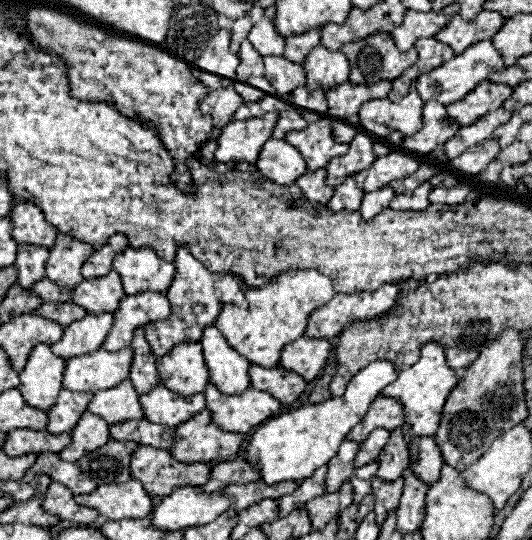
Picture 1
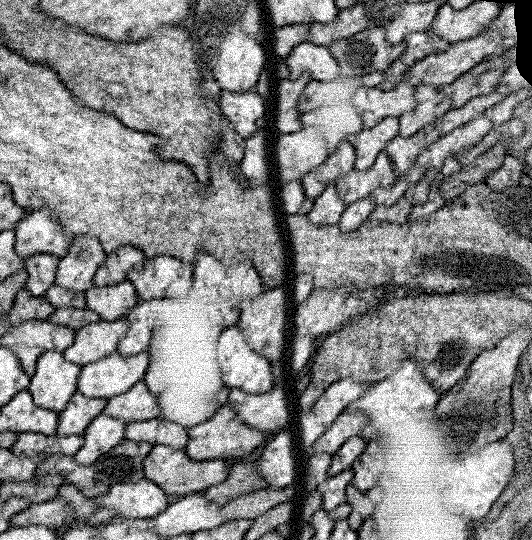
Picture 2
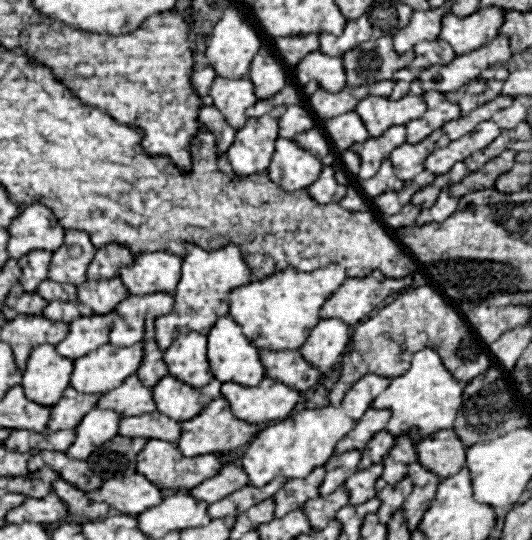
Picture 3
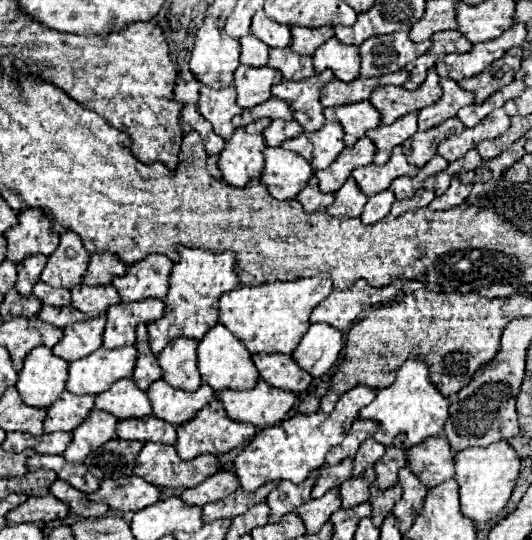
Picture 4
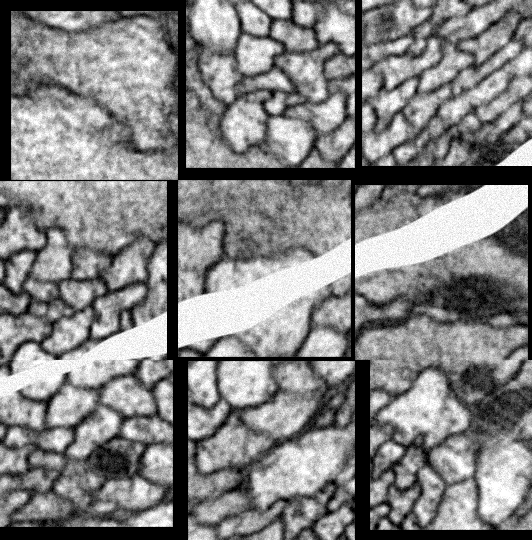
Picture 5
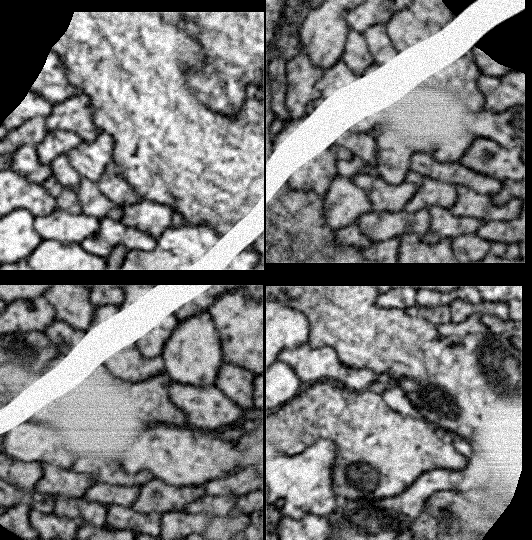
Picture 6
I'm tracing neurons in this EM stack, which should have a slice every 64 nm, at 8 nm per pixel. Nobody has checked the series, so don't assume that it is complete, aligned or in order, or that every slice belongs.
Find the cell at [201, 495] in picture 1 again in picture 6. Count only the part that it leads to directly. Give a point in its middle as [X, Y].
[27, 441]

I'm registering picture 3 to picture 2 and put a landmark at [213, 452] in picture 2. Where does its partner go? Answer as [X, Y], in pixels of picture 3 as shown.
[204, 448]

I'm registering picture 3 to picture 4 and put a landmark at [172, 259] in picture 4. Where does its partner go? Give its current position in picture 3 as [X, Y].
[180, 252]

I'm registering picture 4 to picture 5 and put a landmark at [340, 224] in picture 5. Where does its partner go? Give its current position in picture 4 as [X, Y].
[351, 242]

